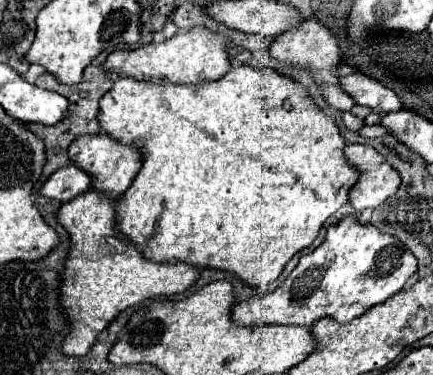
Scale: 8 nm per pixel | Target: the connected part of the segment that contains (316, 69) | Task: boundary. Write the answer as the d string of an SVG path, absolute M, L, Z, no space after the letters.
M304 20L298 28L294 28L294 32L286 32L282 36L278 36L274 40L274 44L270 46L270 56L276 60L288 60L292 64L300 64L300 66L308 66L314 72L314 78L318 80L324 100L338 108L338 110L350 110L354 106L354 98L342 88L340 84L340 74L338 74L338 66L342 64L342 50L338 46L338 40L334 36L334 32L330 28L326 28L324 24L320 24L318 20Z

